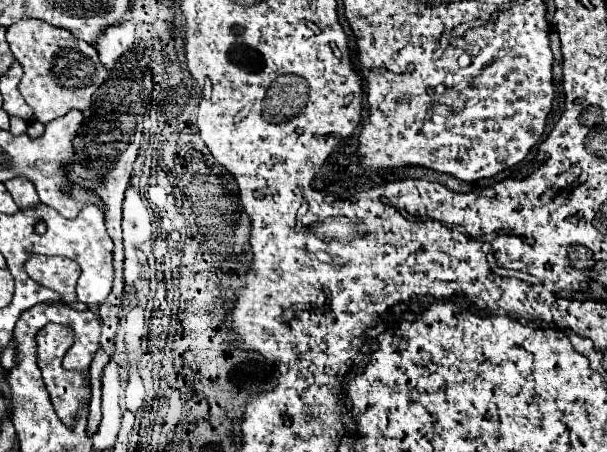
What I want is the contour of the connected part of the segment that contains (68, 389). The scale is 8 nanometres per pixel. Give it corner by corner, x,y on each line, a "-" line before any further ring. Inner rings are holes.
47,323
39,333
37,333
37,365
43,373
45,389
51,395
53,407
57,417
67,425
73,427
73,417
77,417
77,411
89,403
91,399
91,385
89,377
81,375
81,371
67,371
63,369
63,357
73,345
73,329
69,325
57,325
57,323

